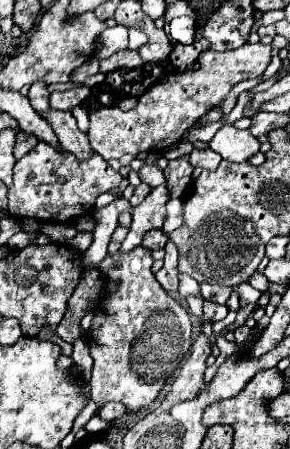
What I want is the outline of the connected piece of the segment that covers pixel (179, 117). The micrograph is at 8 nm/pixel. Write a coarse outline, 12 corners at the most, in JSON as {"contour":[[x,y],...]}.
{"contour":[[270,46],[202,52],[124,112],[90,114],[104,158],[166,150],[230,94],[260,78]]}

